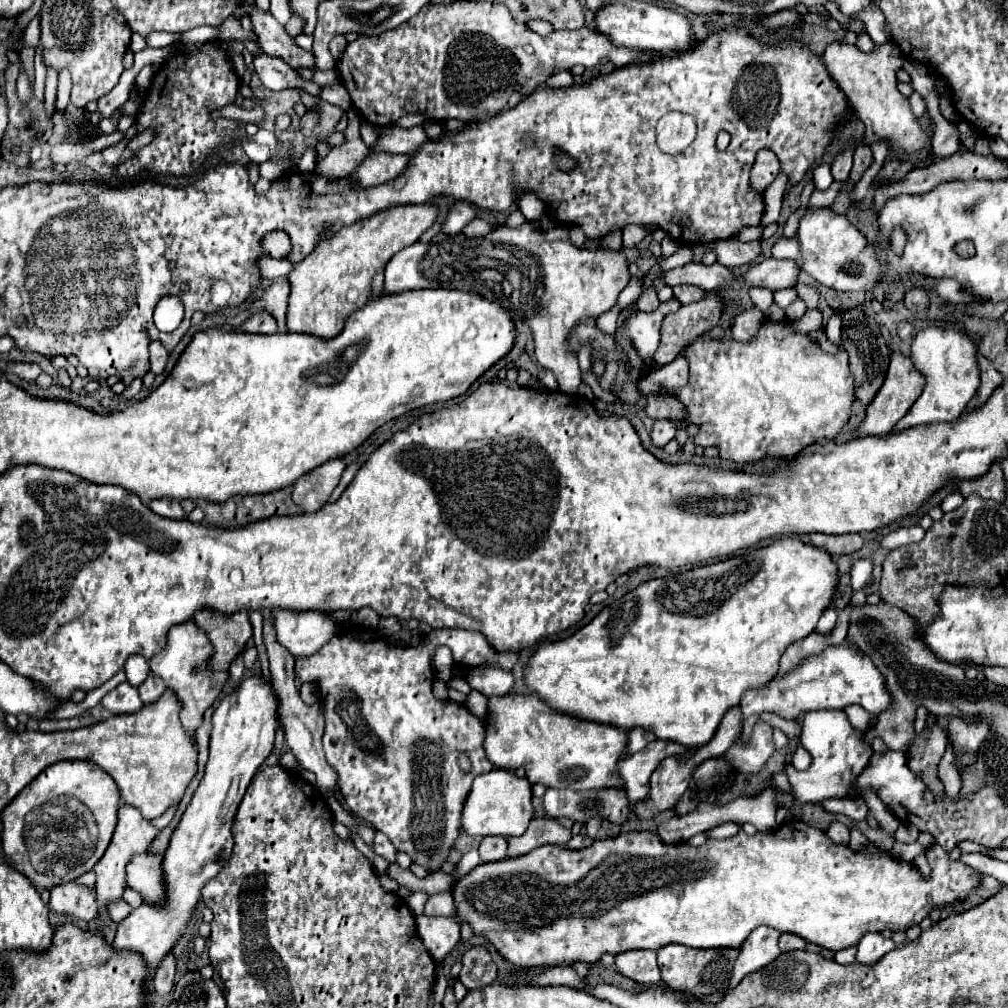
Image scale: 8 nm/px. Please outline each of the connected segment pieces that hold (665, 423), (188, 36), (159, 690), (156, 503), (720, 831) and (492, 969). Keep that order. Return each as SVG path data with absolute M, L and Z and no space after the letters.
M657 420L651 430L651 440L655 446L663 448L669 440L675 438L675 432L677 432L677 426L671 420Z
M199 26L181 34L183 45L196 43L203 45L216 39L216 28L212 26Z
M149 674L149 678L139 686L139 694L141 694L141 700L143 704L153 704L157 702L163 694L165 694L165 682L153 674Z
M161 498L161 500L151 500L149 502L149 508L163 516L163 518L171 518L171 520L181 520L183 518L183 508L179 506L177 500L171 500L171 498Z
M727 822L727 824L721 824L721 826L713 828L713 830L709 830L707 836L709 838L729 838L729 836L735 836L737 832L739 832L739 824Z
M469 948L463 954L463 970L459 974L461 984L467 990L477 990L493 984L497 978L497 966L493 964L485 948Z

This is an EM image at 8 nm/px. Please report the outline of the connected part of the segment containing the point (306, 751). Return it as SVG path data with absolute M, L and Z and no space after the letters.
M263 610L263 638L265 638L265 646L267 646L267 654L269 654L269 670L271 670L271 686L273 692L277 696L277 722L283 728L285 734L285 744L287 750L295 756L295 760L299 762L299 766L303 766L305 770L311 770L317 776L317 786L319 788L327 788L331 792L335 792L337 788L337 774L331 770L331 766L325 760L323 748L321 748L321 736L323 736L323 706L321 704L313 704L313 706L305 706L305 702L301 702L299 690L295 686L295 674L293 674L293 656L275 642L275 632L273 632L273 616L271 610Z

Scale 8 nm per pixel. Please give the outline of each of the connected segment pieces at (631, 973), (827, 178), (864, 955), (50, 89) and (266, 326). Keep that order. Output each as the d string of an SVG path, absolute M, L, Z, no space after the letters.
M629 950L617 954L617 970L645 986L657 984L661 980L659 966L657 966L657 954L651 950Z
M819 164L815 170L813 170L813 182L819 190L827 190L833 182L833 176L829 172L829 166L827 164Z
M869 932L857 944L857 962L861 962L861 964L873 964L881 956L885 956L887 952L891 952L893 948L895 948L895 944L887 944L885 938L883 938L883 934Z
M47 68L45 82L45 108L49 118L55 113L56 94L58 85L58 74L52 68Z
M257 310L249 320L241 324L241 330L253 334L273 334L277 332L277 320L267 310Z

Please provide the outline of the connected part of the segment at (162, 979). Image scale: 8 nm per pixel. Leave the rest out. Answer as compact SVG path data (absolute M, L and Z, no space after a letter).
M169 954L157 968L155 976L153 976L153 996L167 996L173 990L173 978L175 978L175 958L173 954Z

